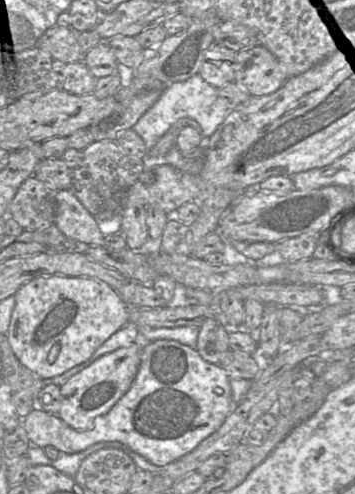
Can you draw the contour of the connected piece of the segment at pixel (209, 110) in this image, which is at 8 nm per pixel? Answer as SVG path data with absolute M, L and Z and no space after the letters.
M194 75L185 81L169 86L153 104L153 106L133 126L144 141L146 148L151 150L159 139L179 120L194 120L200 126L204 138L210 137L225 120L229 110L218 96L218 89L209 85L200 75Z

